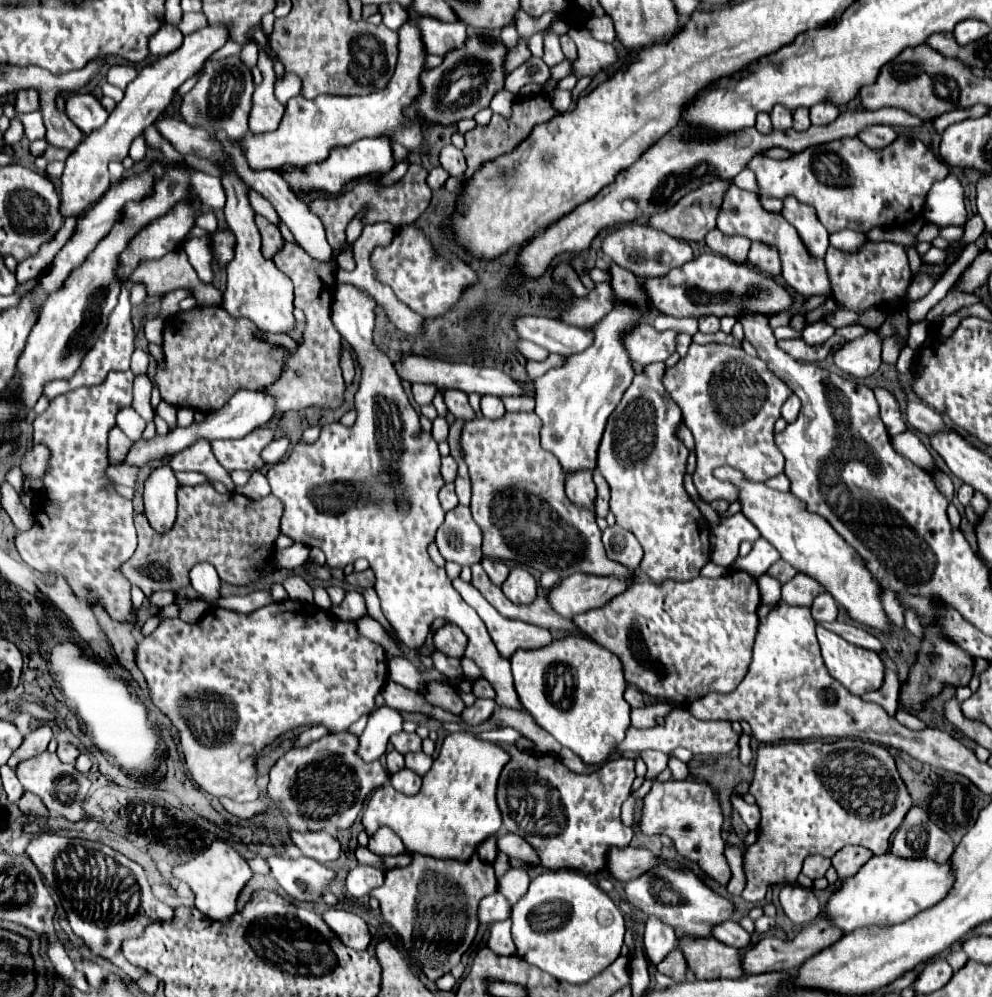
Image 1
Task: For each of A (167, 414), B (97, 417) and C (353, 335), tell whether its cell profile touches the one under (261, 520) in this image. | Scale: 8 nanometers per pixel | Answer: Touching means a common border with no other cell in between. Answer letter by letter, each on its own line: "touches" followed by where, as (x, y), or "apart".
A: apart
B: touches (127, 560)
C: touches (282, 510)

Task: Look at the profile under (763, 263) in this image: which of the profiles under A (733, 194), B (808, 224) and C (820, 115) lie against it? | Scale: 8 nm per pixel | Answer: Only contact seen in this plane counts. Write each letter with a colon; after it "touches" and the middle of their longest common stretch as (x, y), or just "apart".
A: touches (775, 249)
B: apart
C: apart

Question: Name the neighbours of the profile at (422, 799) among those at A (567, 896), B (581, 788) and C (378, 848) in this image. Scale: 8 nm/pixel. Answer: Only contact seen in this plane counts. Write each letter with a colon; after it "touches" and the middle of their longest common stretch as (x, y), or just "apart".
A: apart
B: touches (497, 783)
C: touches (393, 835)

